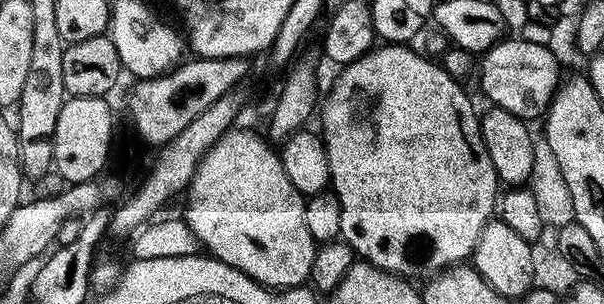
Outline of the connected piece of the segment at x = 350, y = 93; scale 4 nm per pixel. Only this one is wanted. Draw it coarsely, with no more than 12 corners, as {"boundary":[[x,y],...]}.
{"boundary":[[406,45],[320,103],[340,239],[465,264],[500,180],[466,91]]}

